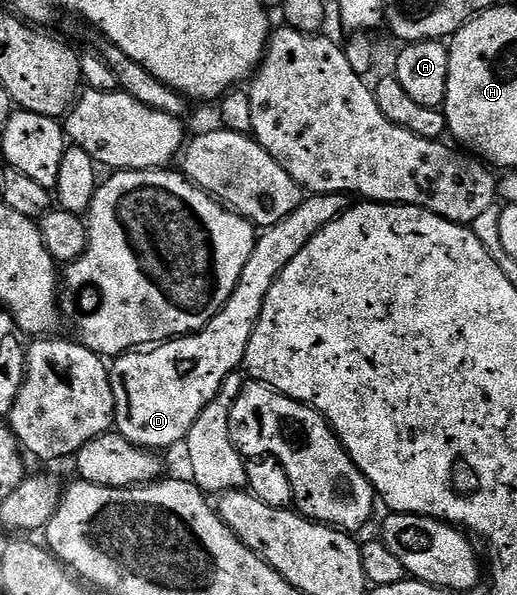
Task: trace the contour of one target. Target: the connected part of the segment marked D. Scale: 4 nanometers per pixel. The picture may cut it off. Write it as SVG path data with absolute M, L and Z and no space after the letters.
M315 193L307 198L307 201L306 198L299 200L298 206L284 215L280 223L267 225L257 234L252 255L248 255L248 263L244 263L244 271L240 271L240 279L232 295L203 329L113 358L109 366L114 400L113 428L121 437L147 451L163 451L162 449L170 449L173 445L181 446L185 442L200 411L204 411L204 407L208 407L210 400L220 391L222 380L245 362L248 339L252 339L252 331L260 319L264 299L268 291L272 291L272 283L276 283L280 271L284 271L284 267L288 267L288 263L292 263L292 259L300 255L300 251L304 251L306 244L320 231L324 231L324 227L328 227L328 223L335 221L352 205L351 198L344 193Z

